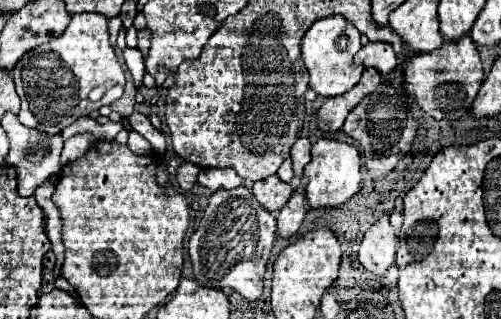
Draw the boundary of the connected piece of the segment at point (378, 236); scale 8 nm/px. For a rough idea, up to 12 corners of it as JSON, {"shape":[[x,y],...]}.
{"shape":[[388,214],[366,230],[358,260],[382,276],[394,262],[398,236]]}

